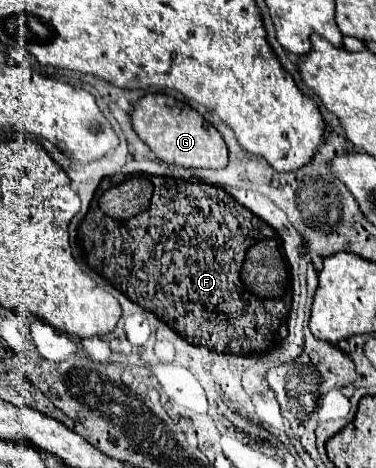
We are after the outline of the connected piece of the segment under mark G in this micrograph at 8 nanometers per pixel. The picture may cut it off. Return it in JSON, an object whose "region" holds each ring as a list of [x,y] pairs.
{"region":[[[146,94],[142,96],[136,104],[134,110],[130,114],[132,118],[132,128],[134,132],[140,136],[140,140],[144,140],[148,144],[148,148],[162,160],[168,164],[180,164],[186,168],[224,168],[228,164],[228,148],[220,136],[220,132],[216,132],[216,128],[212,124],[206,124],[204,118],[190,108],[188,104],[176,104],[176,98],[168,96],[168,94]]]}

